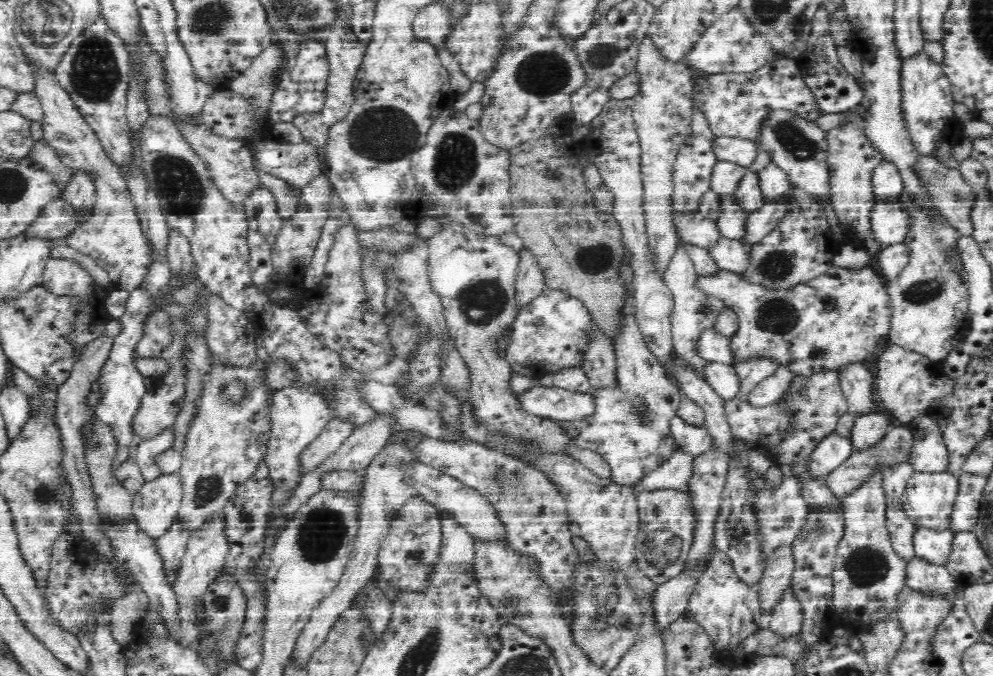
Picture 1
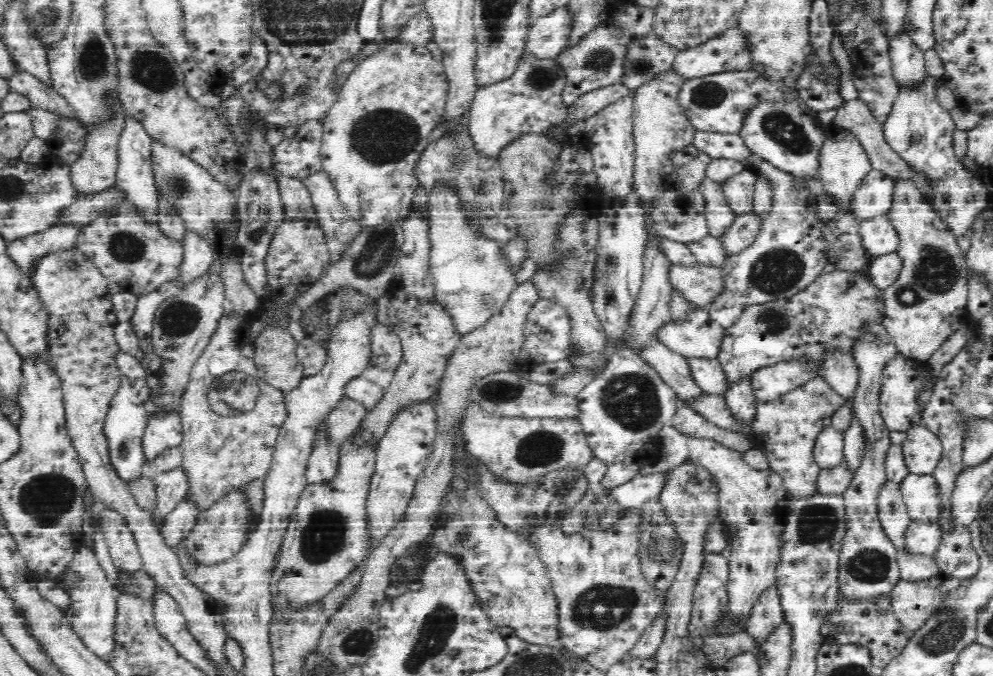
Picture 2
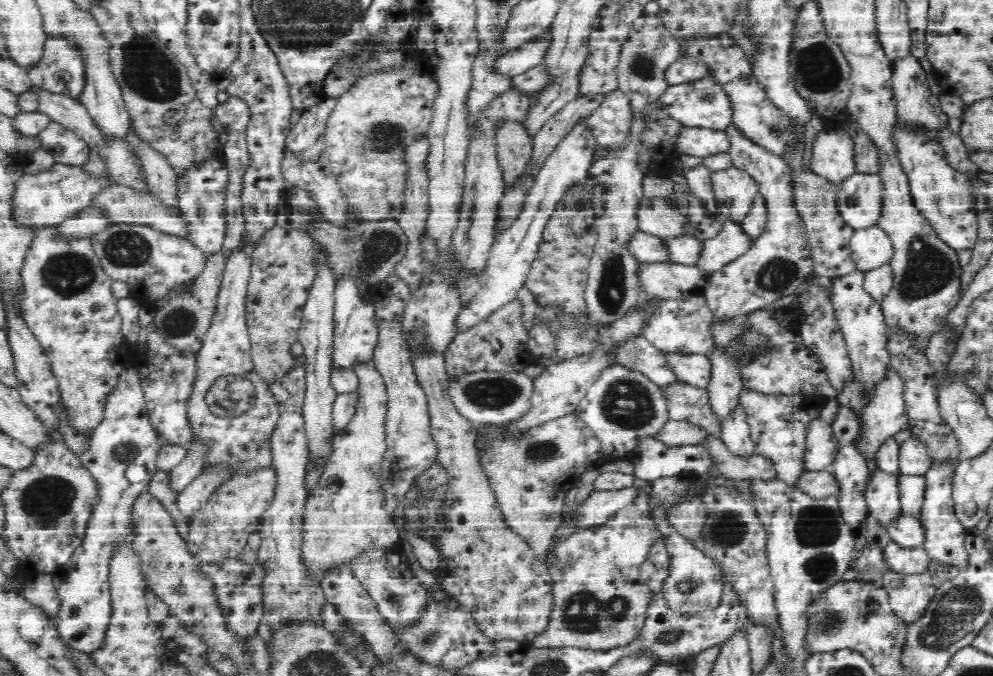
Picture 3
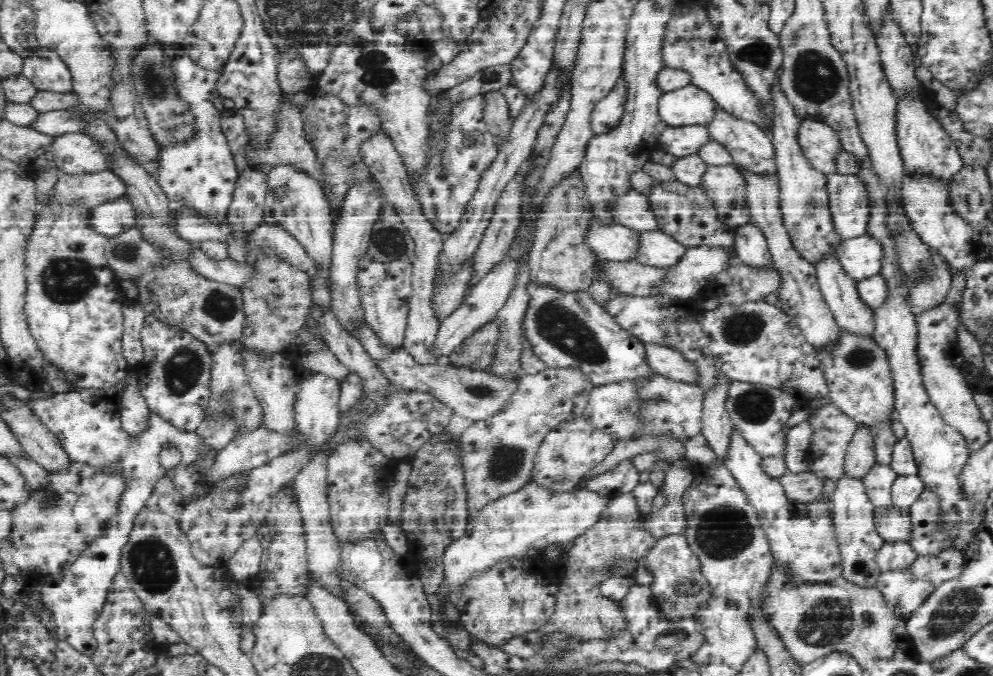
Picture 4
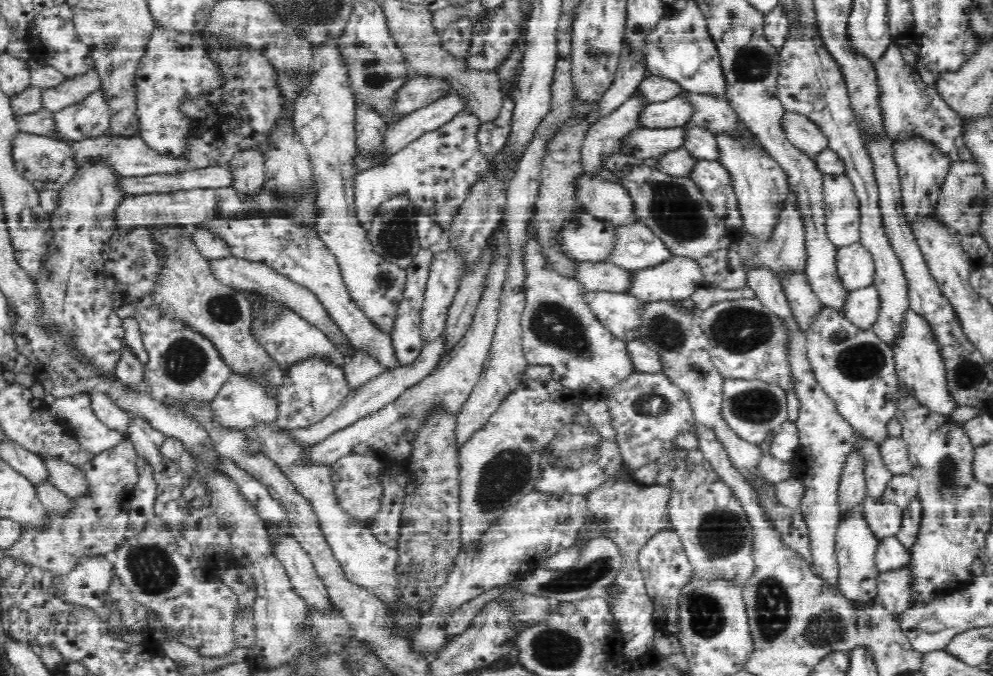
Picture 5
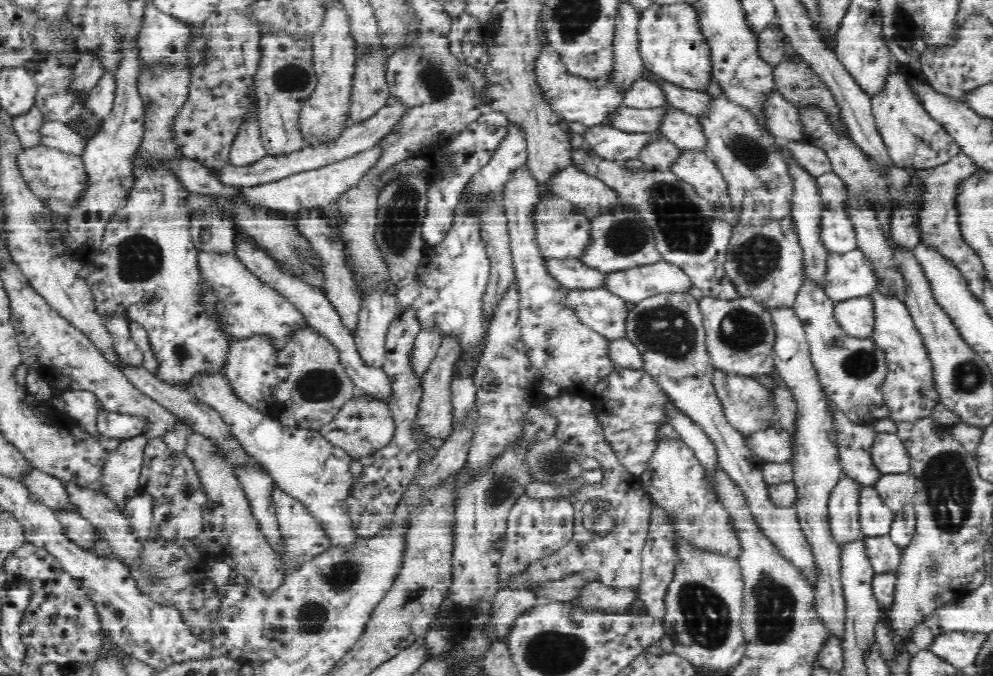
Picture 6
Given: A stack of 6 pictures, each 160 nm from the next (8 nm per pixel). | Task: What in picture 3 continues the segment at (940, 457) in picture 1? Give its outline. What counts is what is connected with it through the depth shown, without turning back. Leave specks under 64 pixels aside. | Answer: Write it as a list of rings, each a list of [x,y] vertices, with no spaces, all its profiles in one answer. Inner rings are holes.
[[[911,435],[900,445],[901,474],[925,475],[933,464],[930,447],[919,436]]]

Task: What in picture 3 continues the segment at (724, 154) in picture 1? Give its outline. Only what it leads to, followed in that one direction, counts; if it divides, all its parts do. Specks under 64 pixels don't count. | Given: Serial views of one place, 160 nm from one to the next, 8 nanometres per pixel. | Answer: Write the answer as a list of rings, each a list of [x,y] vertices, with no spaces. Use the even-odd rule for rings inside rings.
[[[686,127],[680,136],[679,150],[692,156],[707,157],[718,153],[728,153],[730,146],[732,141],[725,131]]]

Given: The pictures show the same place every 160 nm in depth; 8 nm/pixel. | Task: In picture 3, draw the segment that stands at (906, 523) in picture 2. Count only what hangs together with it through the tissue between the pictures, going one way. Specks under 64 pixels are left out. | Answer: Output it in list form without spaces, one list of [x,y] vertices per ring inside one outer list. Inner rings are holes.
[[[880,471],[868,487],[865,502],[871,518],[885,531],[890,531],[900,518],[904,518],[899,478],[896,476]]]

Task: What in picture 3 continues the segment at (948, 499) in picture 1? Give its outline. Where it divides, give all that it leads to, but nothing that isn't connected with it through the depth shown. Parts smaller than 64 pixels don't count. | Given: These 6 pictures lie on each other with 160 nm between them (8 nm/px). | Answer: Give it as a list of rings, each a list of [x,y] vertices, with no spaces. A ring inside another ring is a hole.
[[[906,475],[899,477],[899,490],[904,517],[920,519],[924,512],[928,481],[924,475]]]

